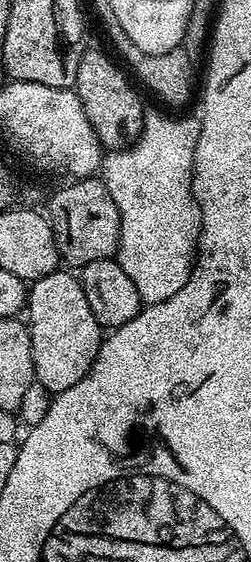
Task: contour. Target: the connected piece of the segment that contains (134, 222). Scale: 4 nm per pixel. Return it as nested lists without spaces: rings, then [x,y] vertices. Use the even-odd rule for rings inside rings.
[[[148,113],[139,131],[133,147],[103,156],[102,178],[120,214],[120,247],[114,258],[122,265],[126,277],[134,281],[141,304],[147,305],[174,297],[192,276],[188,247],[194,247],[192,235],[199,239],[200,230],[192,227],[192,223],[184,223],[184,227],[160,227],[156,231],[144,219],[196,219],[199,206],[192,192],[192,166],[200,119],[167,119],[164,115]]]

